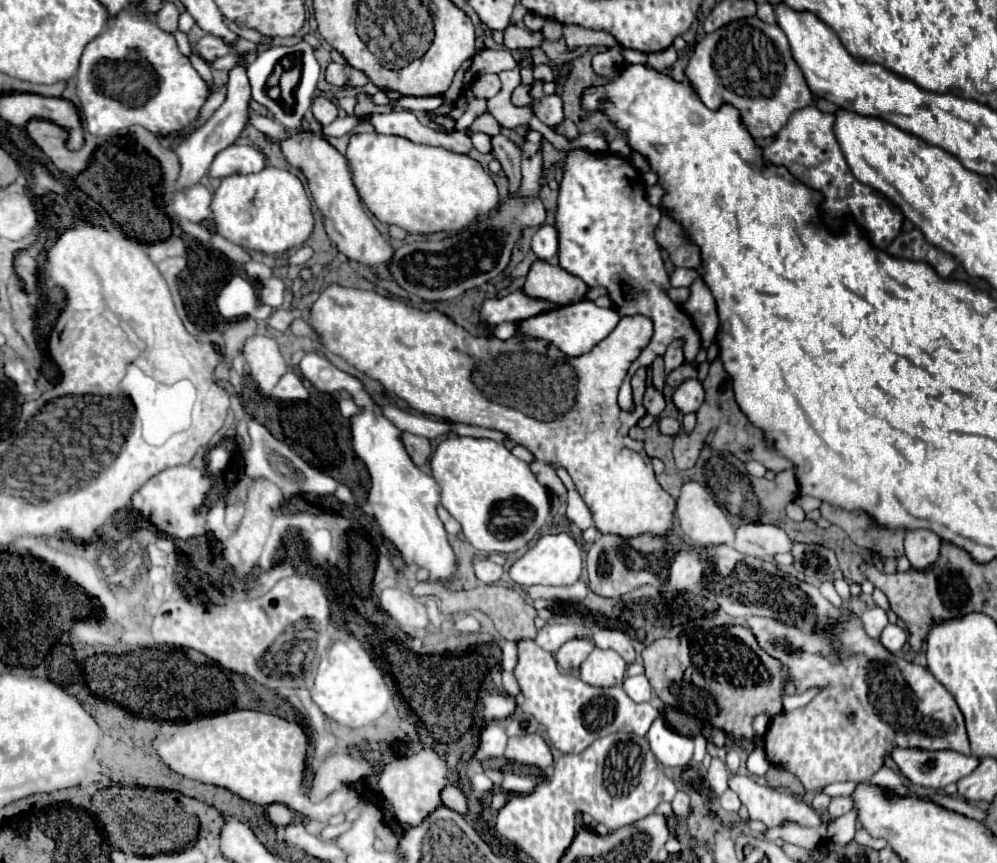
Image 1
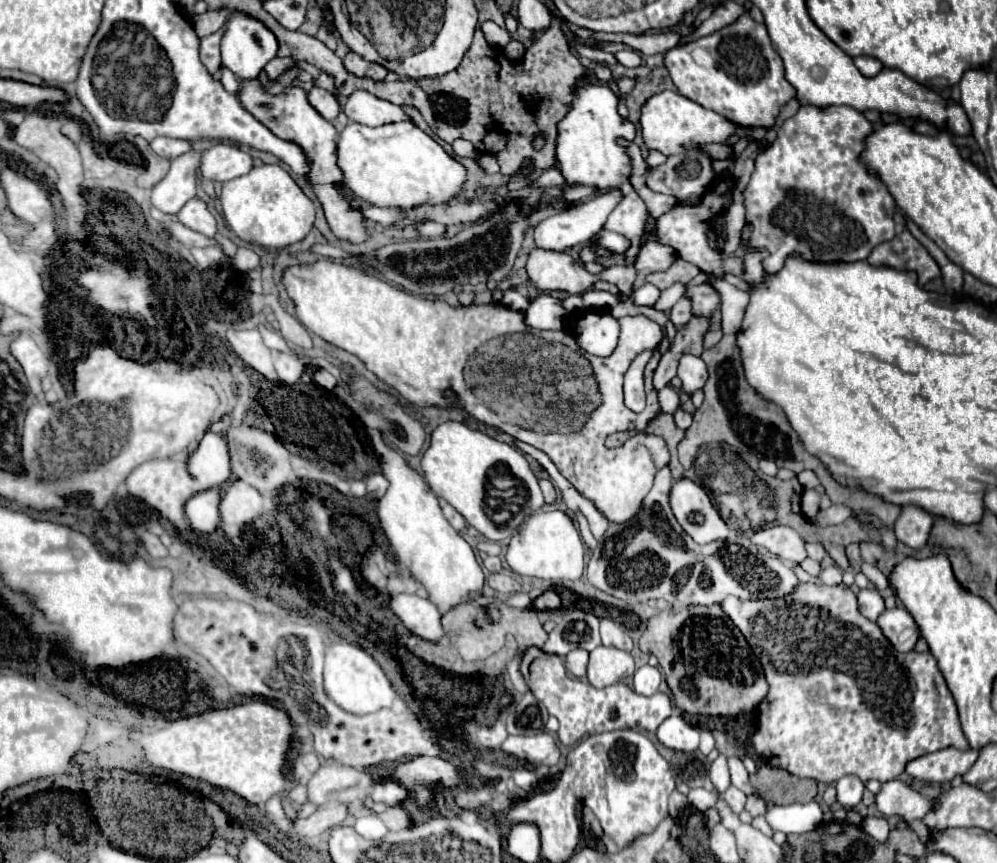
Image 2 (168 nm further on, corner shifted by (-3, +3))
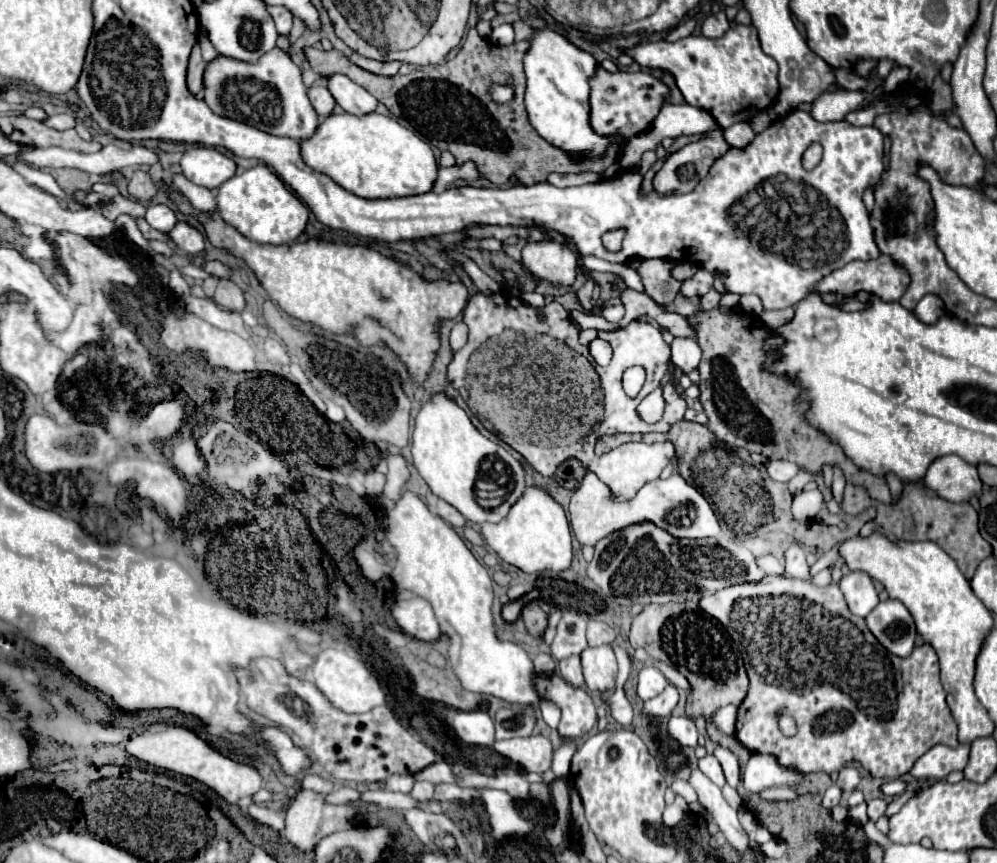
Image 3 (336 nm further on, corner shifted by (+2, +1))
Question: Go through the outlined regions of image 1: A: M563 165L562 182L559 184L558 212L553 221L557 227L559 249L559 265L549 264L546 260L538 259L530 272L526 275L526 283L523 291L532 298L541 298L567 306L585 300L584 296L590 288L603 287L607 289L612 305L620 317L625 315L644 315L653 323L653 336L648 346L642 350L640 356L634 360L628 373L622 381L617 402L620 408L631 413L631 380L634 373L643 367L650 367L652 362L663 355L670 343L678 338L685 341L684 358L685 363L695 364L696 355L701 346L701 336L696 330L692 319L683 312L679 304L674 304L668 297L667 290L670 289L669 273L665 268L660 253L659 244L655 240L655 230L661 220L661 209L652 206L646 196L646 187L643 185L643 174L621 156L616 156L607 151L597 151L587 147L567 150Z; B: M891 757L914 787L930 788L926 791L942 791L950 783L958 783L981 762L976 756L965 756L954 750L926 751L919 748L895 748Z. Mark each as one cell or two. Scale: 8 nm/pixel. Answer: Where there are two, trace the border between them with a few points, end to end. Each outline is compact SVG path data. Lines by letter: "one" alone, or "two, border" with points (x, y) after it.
A: two, border (558, 265), (577, 275), (589, 288)
B: one

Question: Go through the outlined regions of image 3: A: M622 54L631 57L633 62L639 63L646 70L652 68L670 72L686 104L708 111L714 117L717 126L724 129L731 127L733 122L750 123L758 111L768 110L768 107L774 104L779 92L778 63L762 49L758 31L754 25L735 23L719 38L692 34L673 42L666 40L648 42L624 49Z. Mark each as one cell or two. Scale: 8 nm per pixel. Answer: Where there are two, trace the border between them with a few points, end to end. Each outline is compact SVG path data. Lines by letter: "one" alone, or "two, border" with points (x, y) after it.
A: one

